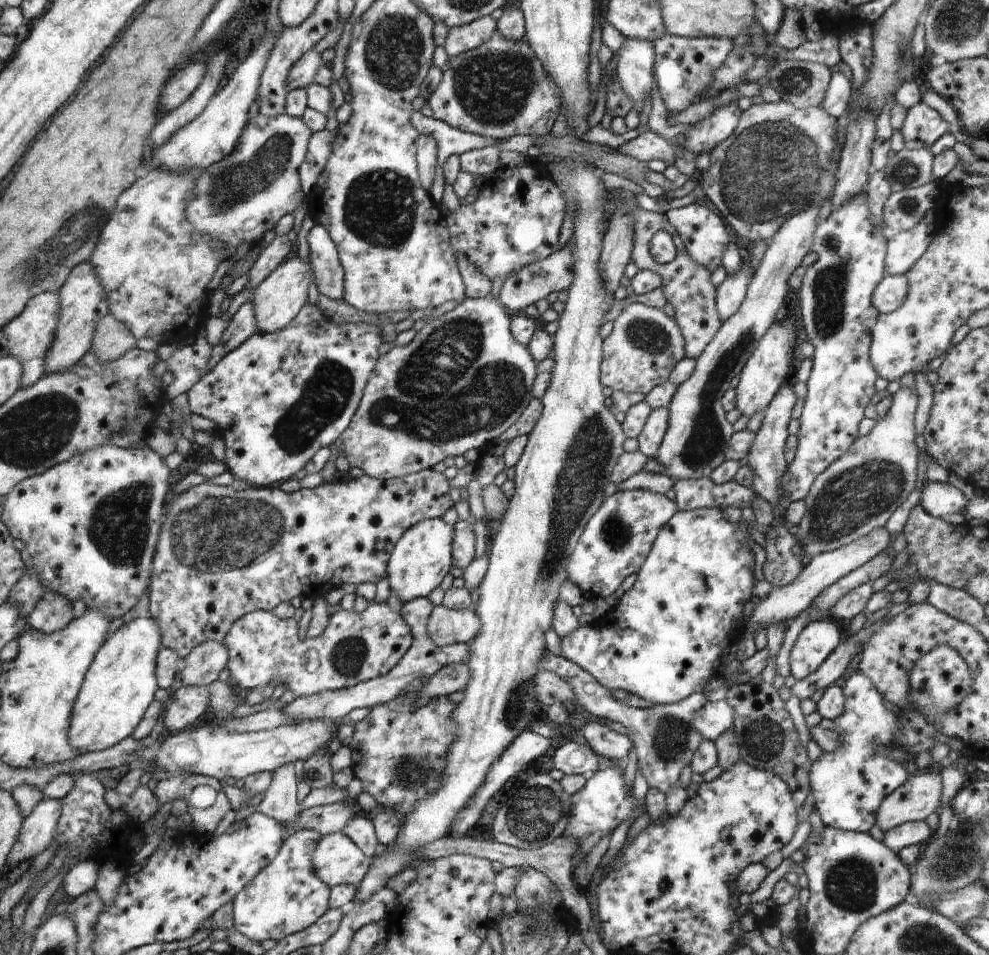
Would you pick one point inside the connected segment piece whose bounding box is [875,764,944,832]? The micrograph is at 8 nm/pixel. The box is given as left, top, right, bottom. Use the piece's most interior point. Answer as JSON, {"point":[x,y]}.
{"point":[921,794]}

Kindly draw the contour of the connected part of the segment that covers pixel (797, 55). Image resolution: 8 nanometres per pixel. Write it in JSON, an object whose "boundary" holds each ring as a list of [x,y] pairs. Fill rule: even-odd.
{"boundary":[[[826,35],[816,41],[805,40],[802,46],[793,50],[778,50],[776,60],[808,61],[819,63],[828,68],[834,68],[841,61],[839,52],[839,36]]]}

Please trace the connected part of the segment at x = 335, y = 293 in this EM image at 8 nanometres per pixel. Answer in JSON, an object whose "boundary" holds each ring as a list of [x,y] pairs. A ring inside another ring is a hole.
{"boundary":[[[316,224],[308,236],[310,264],[314,270],[314,281],[320,294],[332,300],[345,298],[345,270],[341,266],[337,244],[324,226]]]}

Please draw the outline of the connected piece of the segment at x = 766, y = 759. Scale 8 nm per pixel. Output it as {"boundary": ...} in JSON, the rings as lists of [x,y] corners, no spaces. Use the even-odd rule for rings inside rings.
{"boundary":[[[778,622],[764,630],[767,634],[767,650],[770,652],[770,662],[759,676],[746,683],[732,685],[726,694],[726,700],[734,710],[733,732],[739,747],[740,759],[749,766],[760,770],[770,770],[778,774],[788,784],[793,794],[793,802],[800,809],[811,792],[808,778],[807,751],[798,735],[790,714],[784,707],[784,702],[779,698],[772,681],[777,675],[776,656],[782,647],[789,622]]]}

